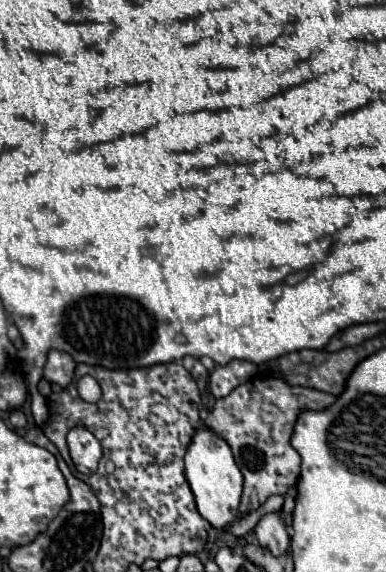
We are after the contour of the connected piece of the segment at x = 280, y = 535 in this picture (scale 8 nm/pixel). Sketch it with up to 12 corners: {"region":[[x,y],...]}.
{"region":[[279,512],[259,518],[255,536],[273,554],[285,554],[289,536]]}

